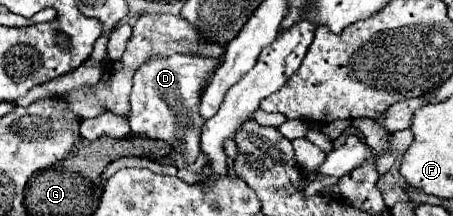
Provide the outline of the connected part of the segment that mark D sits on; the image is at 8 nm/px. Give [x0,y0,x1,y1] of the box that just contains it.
[127,54,217,164]

